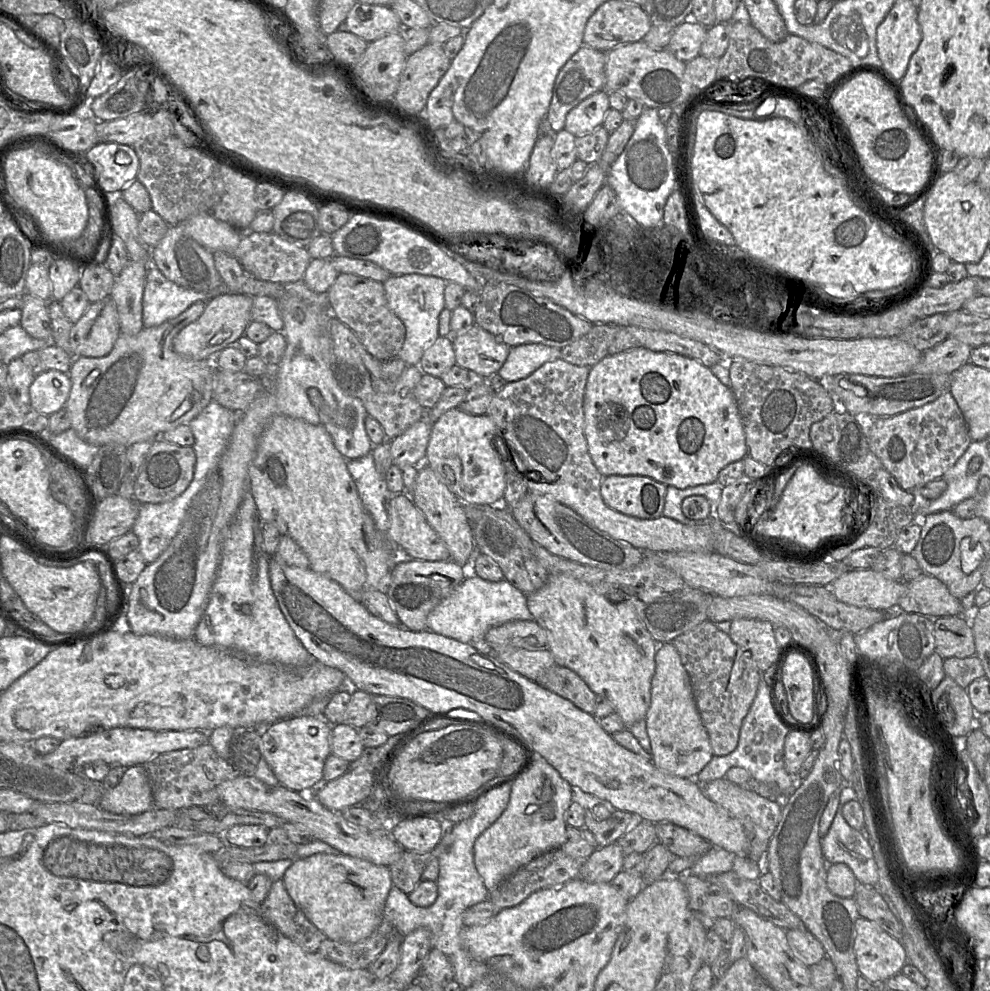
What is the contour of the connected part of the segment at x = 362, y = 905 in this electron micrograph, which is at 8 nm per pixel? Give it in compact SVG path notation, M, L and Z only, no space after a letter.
M318 853L295 859L281 879L294 904L329 939L343 943L356 943L369 937L381 924L391 887L390 869L366 860L344 854Z

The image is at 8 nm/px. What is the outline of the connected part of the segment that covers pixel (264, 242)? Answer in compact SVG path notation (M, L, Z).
M243 232L233 256L239 261L245 271L255 278L282 284L303 280L304 273L311 261L306 247L292 244L274 232Z

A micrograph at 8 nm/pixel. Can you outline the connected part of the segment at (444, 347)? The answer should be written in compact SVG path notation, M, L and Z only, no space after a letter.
M439 335L424 351L419 368L423 373L440 378L454 365L456 361L452 337Z

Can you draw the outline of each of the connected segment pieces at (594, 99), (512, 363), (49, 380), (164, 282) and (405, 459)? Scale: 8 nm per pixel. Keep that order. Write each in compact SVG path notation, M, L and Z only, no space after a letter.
M604 90L596 92L568 112L564 129L578 137L603 127L609 108L609 94Z
M522 344L511 347L503 366L497 372L507 383L531 375L547 362L561 358L561 351L543 344Z
M44 370L35 376L30 386L31 409L34 413L52 415L66 405L71 388L68 373Z
M150 264L142 300L144 327L159 326L178 317L195 302L208 301L211 296L177 285Z
M425 416L390 441L393 464L401 468L407 465L420 466L425 463L432 424Z

